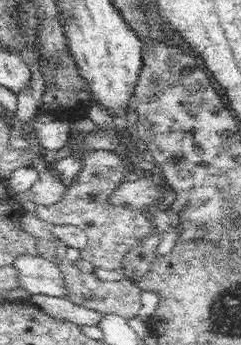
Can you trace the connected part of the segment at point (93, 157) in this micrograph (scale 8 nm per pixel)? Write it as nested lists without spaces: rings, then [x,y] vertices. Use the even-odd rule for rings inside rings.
[[[94,150],[82,156],[83,168],[75,177],[62,199],[51,205],[37,205],[36,215],[49,224],[75,225],[87,236],[86,248],[81,251],[82,259],[88,260],[93,267],[116,270],[122,267],[125,253],[136,245],[150,245],[153,232],[153,218],[142,210],[131,208],[129,204],[111,204],[111,195],[120,187],[121,179],[129,175],[129,162],[120,153]]]

